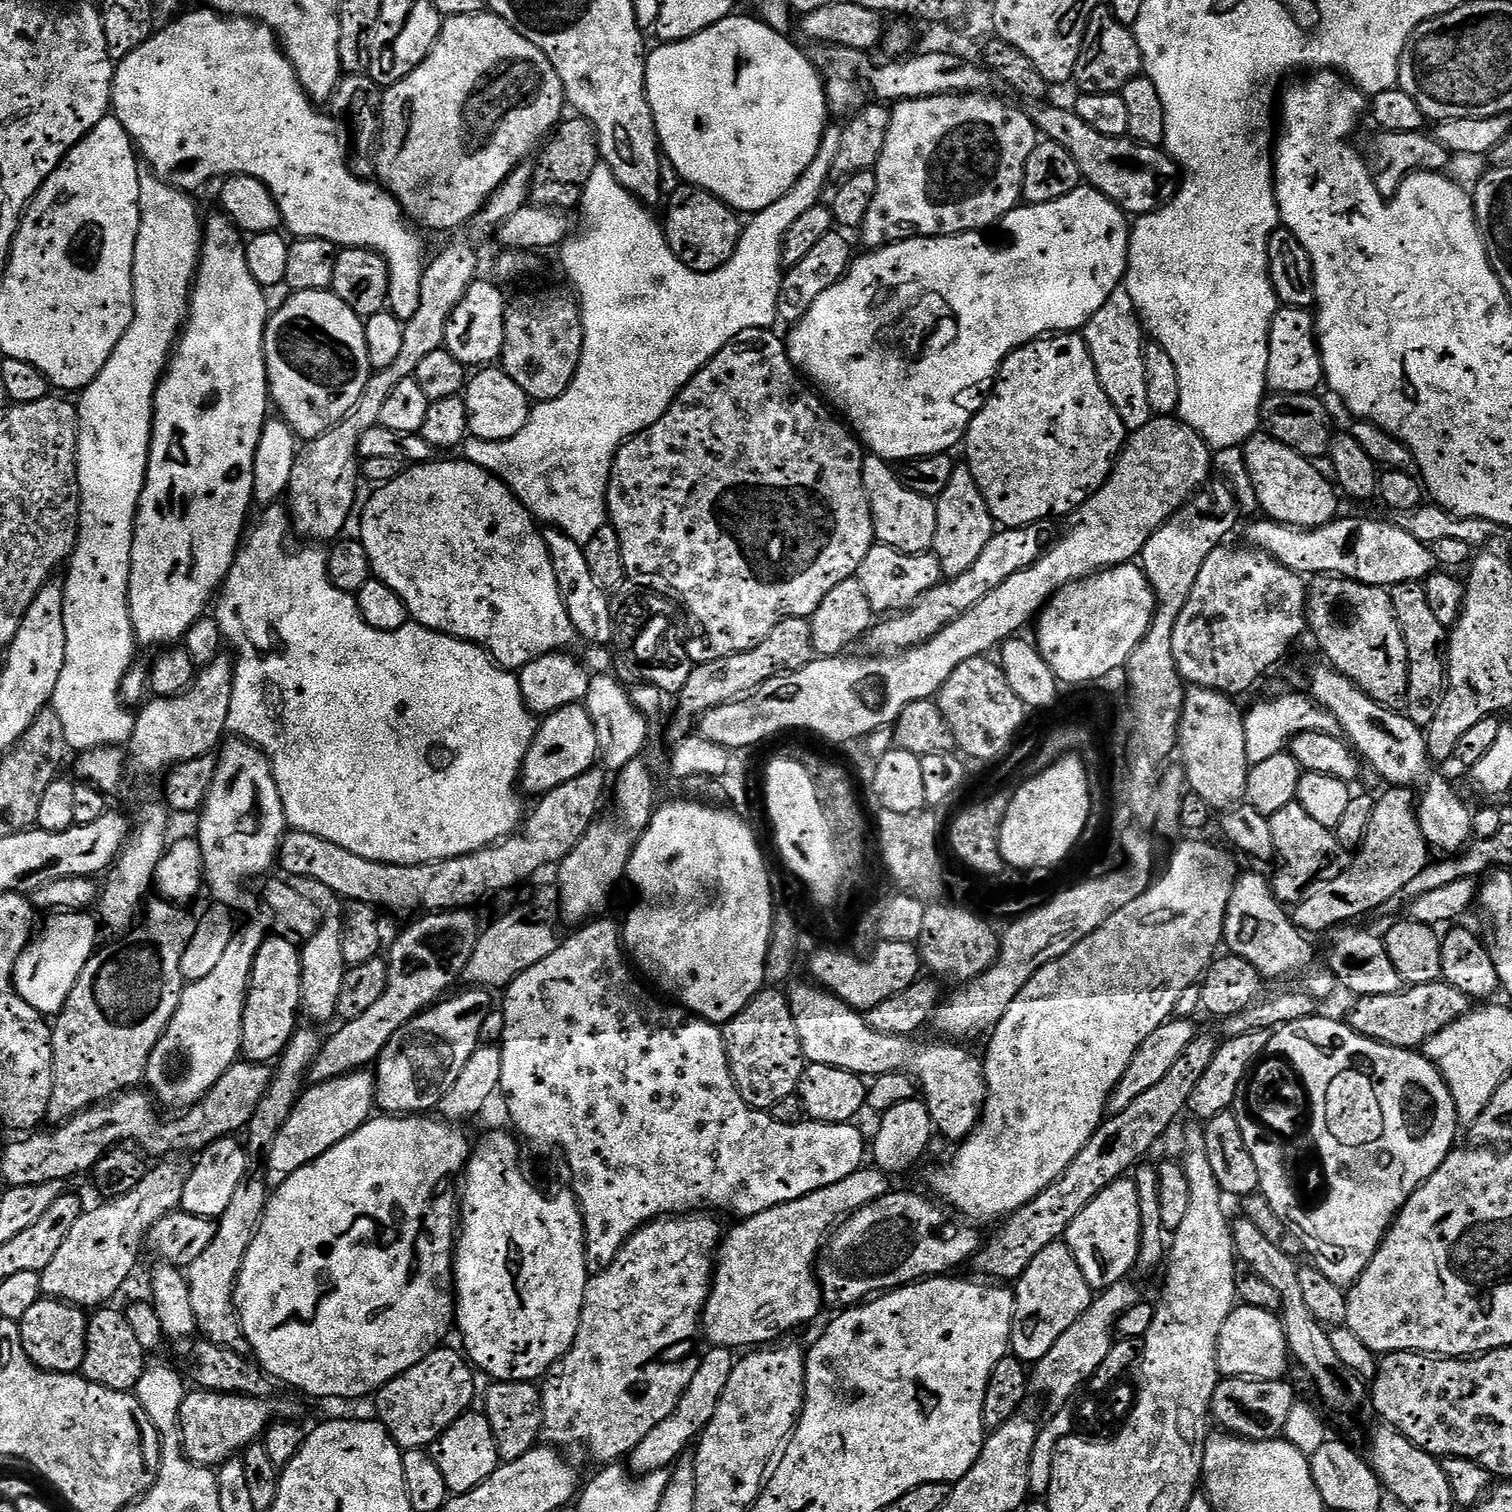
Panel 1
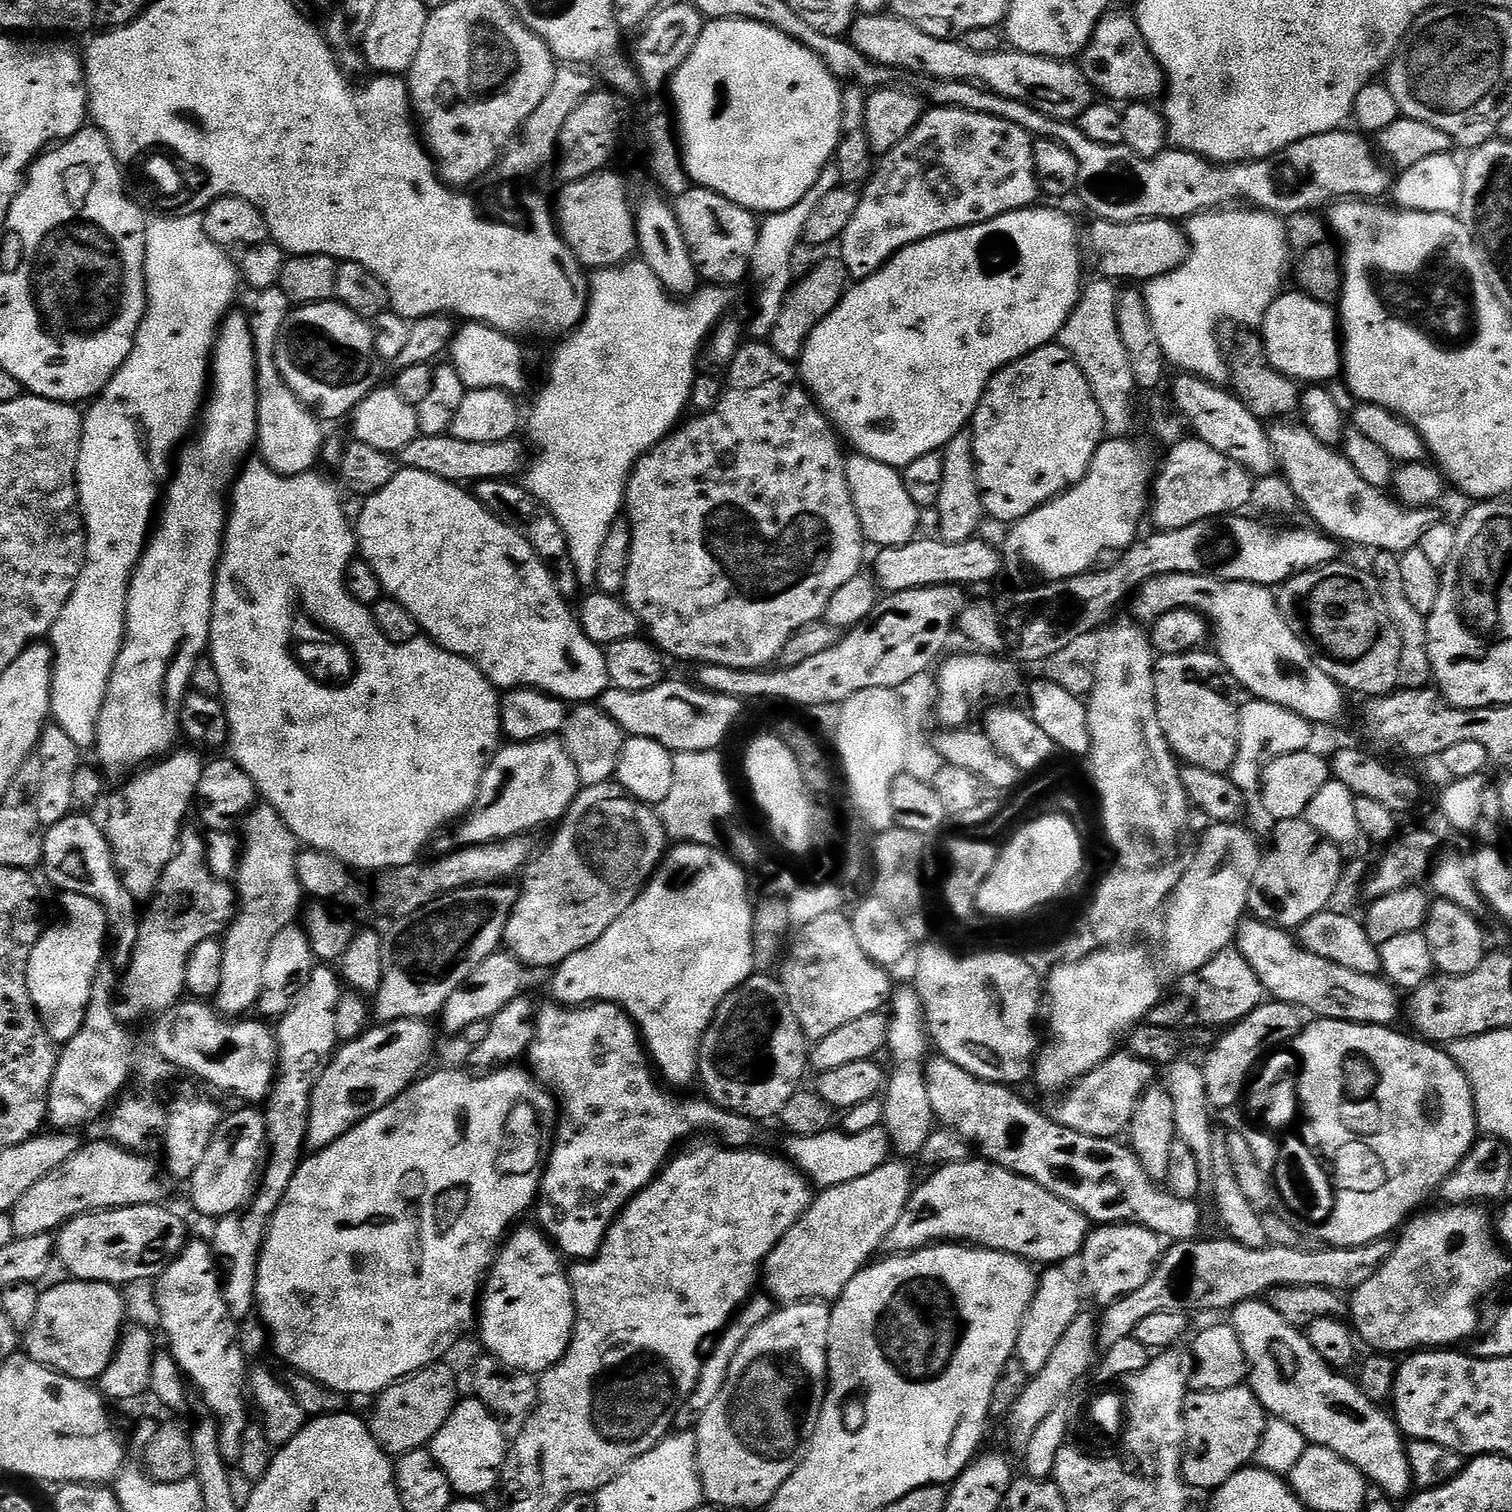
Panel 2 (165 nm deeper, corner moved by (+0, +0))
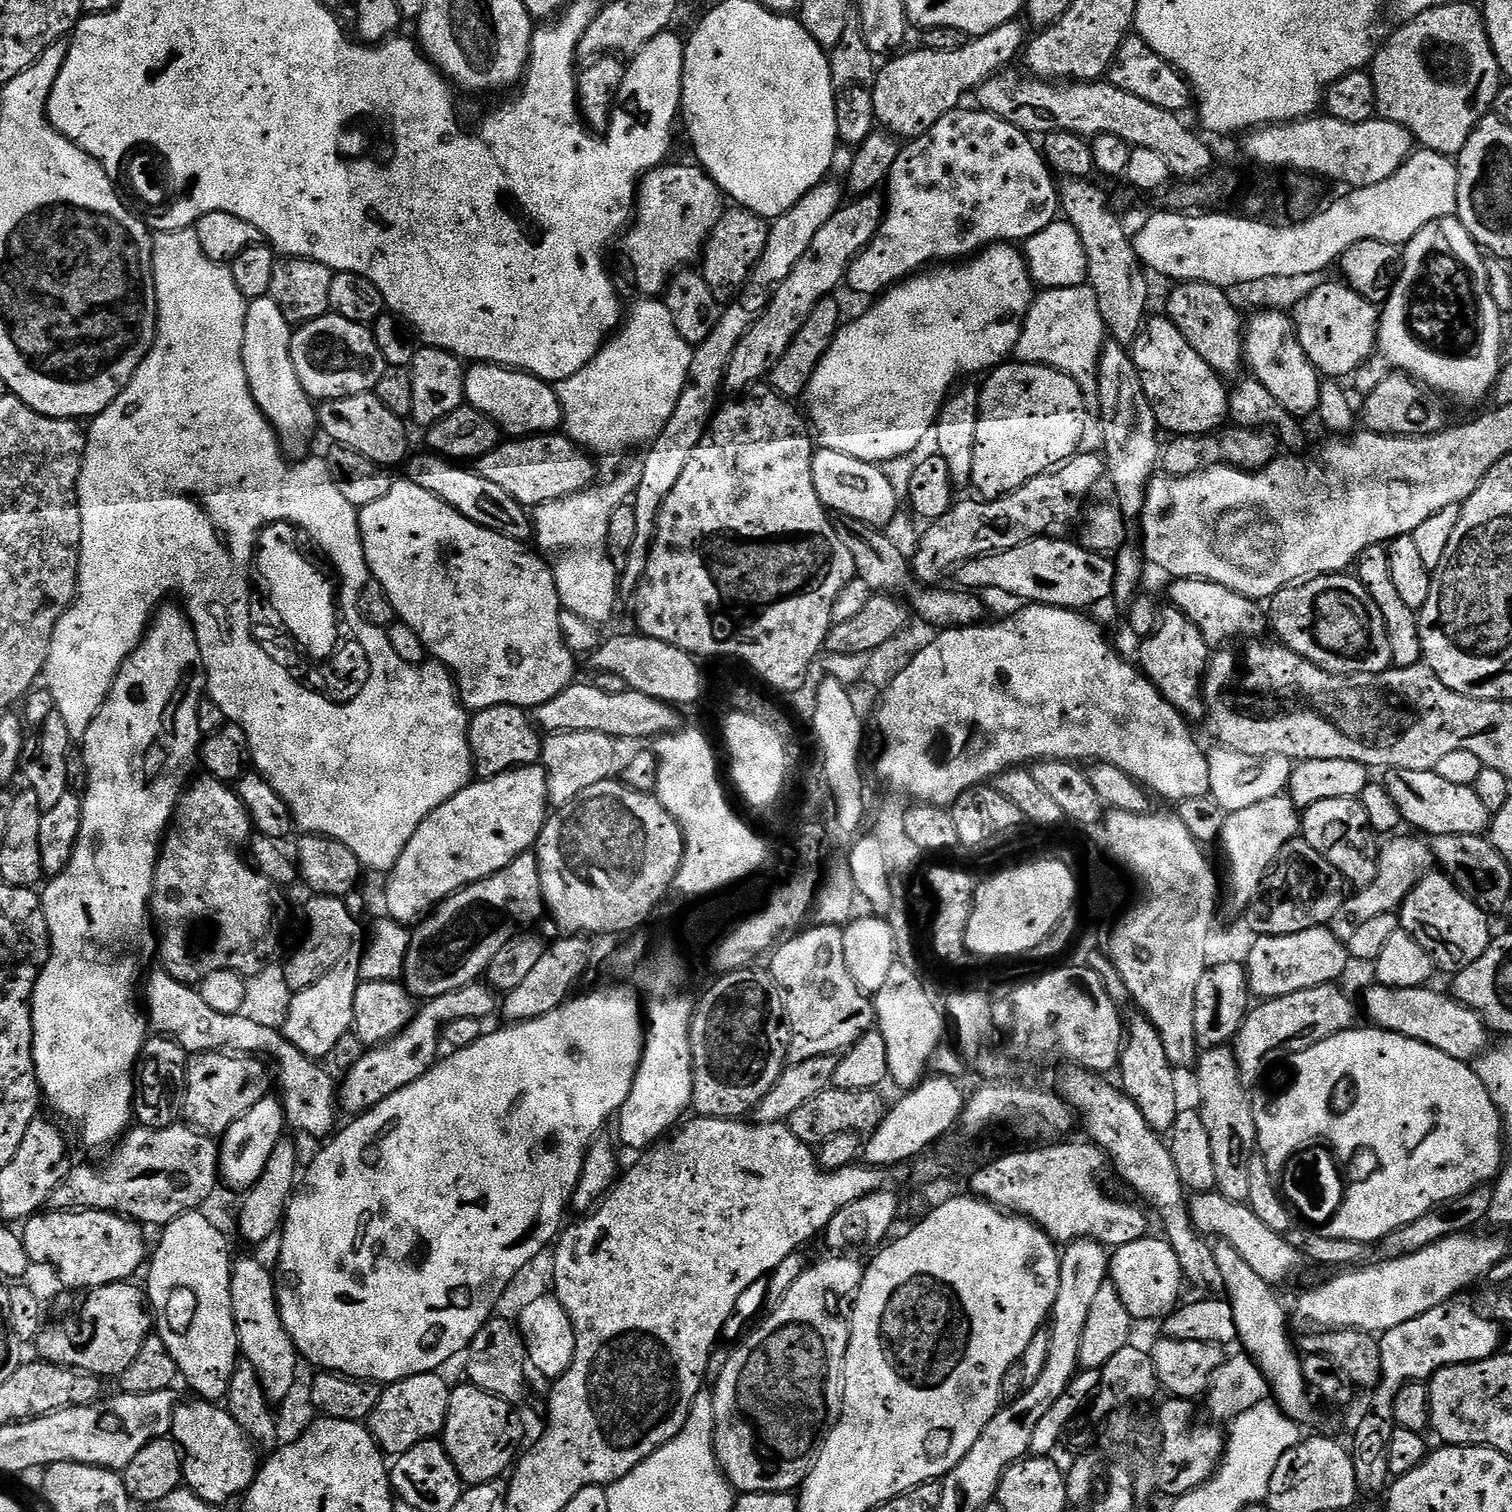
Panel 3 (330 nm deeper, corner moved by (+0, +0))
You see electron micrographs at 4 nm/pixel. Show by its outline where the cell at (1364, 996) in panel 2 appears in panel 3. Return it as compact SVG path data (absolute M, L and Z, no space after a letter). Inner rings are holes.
M1373 983L1371 987L1364 992L1362 1012L1372 1019L1369 1021L1375 1027L1397 1032L1426 1046L1434 1046L1434 1050L1442 1050L1442 1054L1450 1054L1450 1058L1465 1062L1475 1061L1489 1047L1490 1032L1485 1028L1480 1015L1469 1010L1451 995L1443 996L1442 993L1435 992L1432 986L1388 988L1384 984Z

